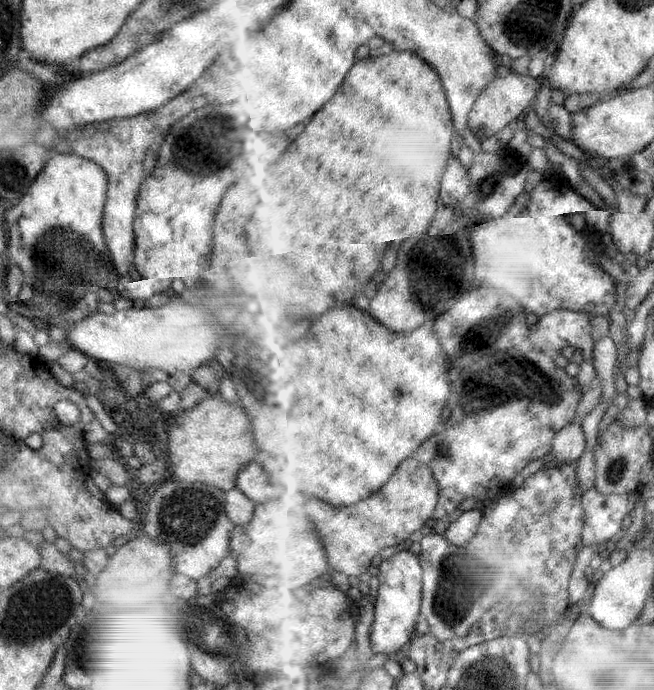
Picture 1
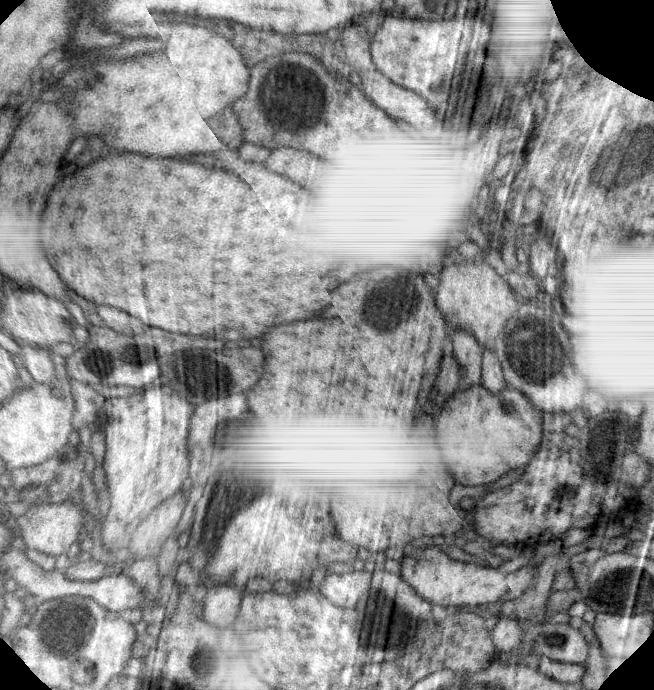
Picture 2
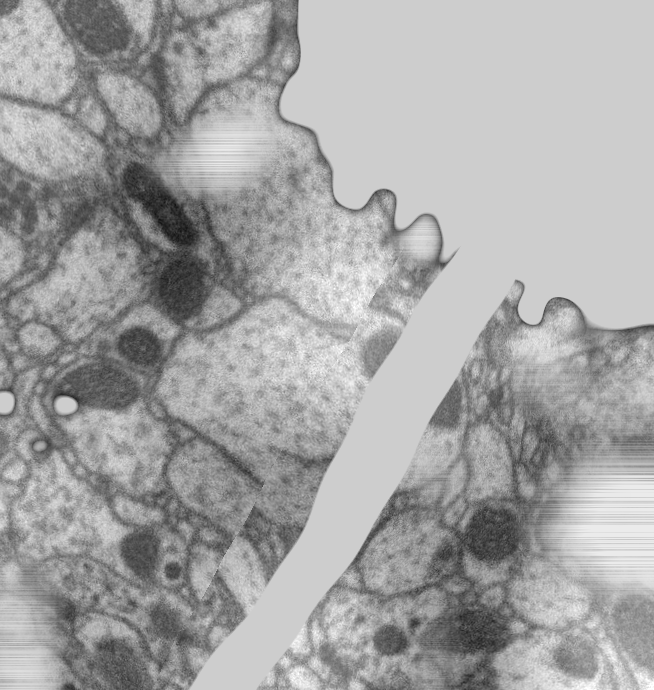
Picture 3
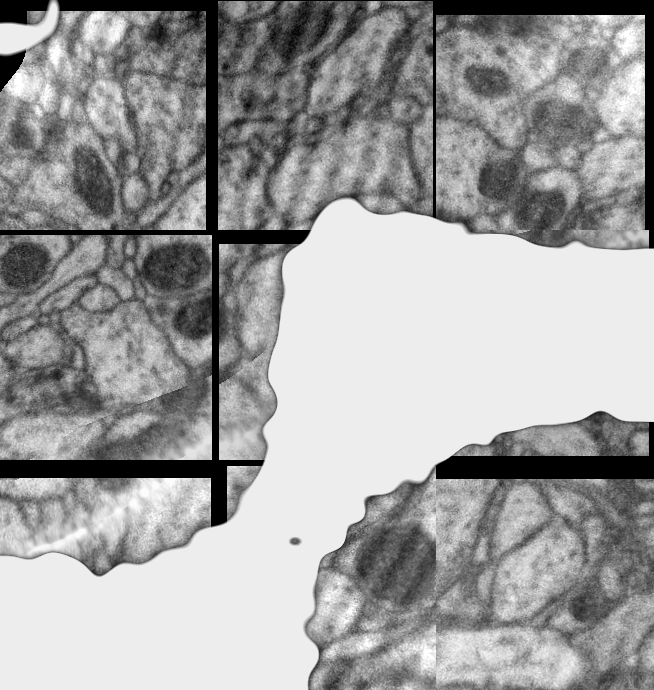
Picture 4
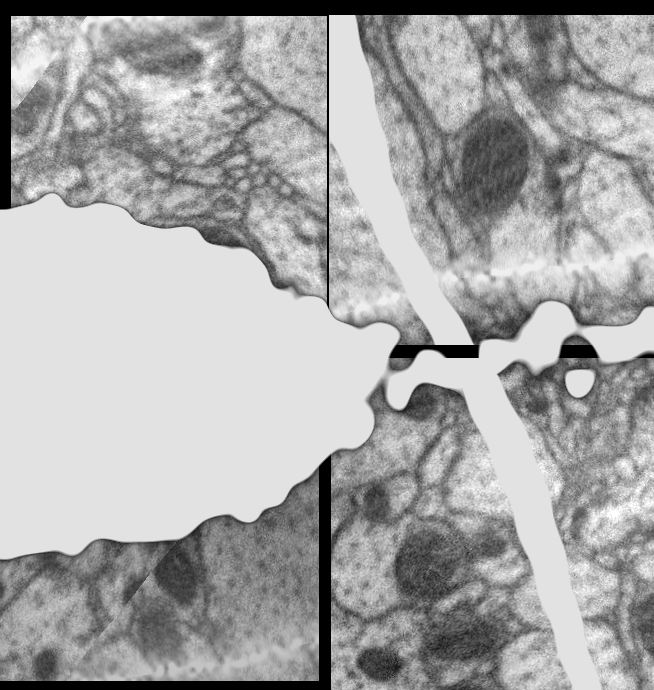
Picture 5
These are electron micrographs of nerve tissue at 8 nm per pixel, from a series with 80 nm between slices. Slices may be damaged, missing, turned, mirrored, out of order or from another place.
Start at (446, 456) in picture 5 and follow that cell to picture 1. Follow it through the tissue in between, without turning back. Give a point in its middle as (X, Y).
(251, 481)

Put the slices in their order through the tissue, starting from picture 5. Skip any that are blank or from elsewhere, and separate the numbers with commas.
5, 4, 3, 2, 1

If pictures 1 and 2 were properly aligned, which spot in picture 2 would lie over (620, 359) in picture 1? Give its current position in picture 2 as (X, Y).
(132, 598)

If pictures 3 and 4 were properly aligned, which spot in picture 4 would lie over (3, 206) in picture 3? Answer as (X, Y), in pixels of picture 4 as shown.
(18, 382)

